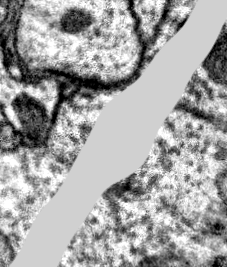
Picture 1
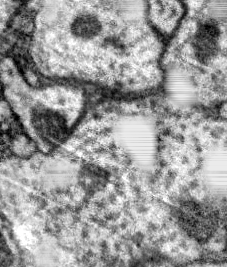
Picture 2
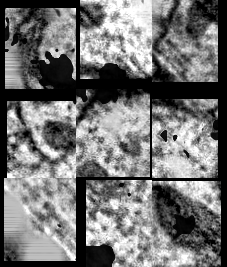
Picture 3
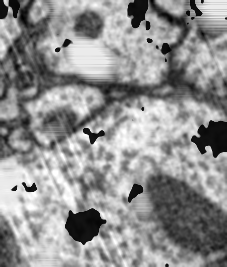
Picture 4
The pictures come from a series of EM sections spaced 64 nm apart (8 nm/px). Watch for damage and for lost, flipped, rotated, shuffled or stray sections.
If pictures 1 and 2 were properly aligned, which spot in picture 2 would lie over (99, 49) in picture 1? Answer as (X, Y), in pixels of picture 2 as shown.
(112, 58)

